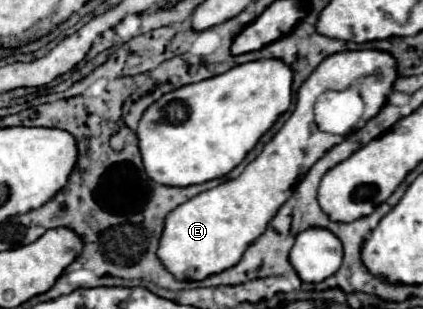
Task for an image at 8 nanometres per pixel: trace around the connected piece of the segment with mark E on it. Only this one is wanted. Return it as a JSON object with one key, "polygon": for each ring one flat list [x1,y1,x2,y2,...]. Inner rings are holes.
{"polygon":[[376,49,370,51,344,51,326,57,316,71,302,83,296,97,296,109,284,127,266,143,262,153,246,165,238,179,224,181,222,185,204,191,186,203,178,205,166,217,164,233,158,247,158,259,178,281,202,281,208,275,222,273,228,267,234,267,242,253,266,231,268,223,274,219,274,213,288,201,296,183,304,179,310,167,324,157,334,145,344,141,344,135,330,135,316,127,314,121,314,103,324,91,344,91,352,81,364,77,362,99,364,99,364,117,358,127,362,129,366,121,376,117,386,105,398,69,394,69,394,57],[380,67,384,73,382,81,374,81,372,73]]}

